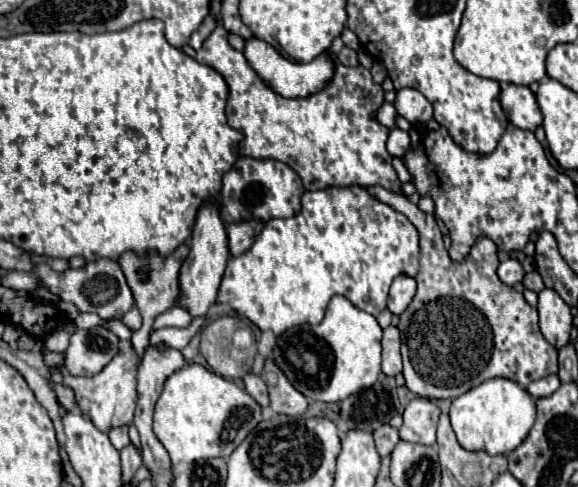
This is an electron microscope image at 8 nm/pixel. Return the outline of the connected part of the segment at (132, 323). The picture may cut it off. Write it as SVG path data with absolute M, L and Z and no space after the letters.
M132 307L128 313L124 313L122 323L124 323L124 325L128 325L132 331L138 331L138 329L140 329L140 325L142 325L142 315L138 313L138 307Z

